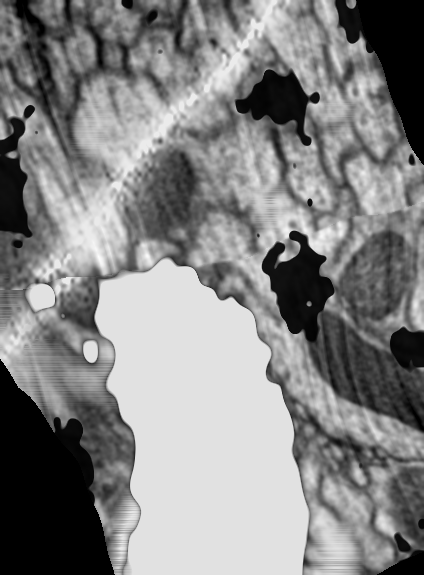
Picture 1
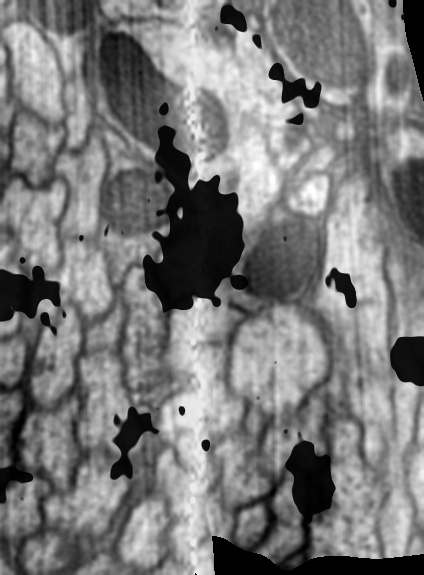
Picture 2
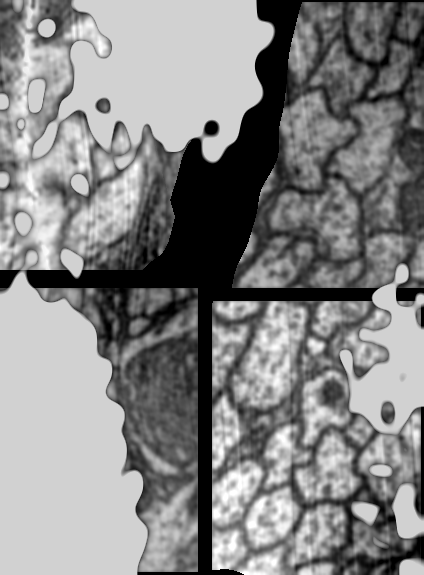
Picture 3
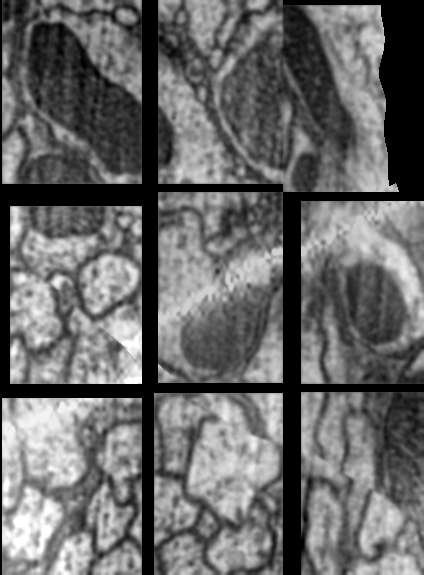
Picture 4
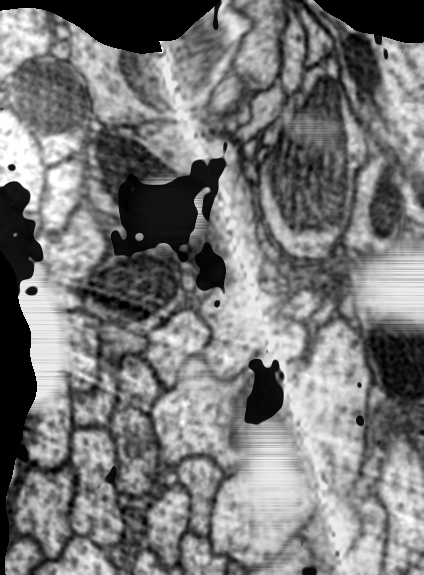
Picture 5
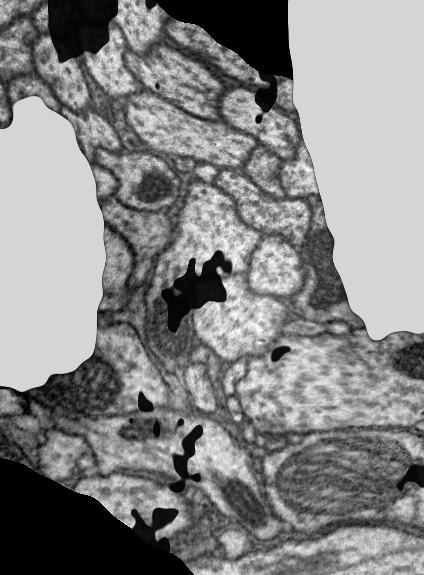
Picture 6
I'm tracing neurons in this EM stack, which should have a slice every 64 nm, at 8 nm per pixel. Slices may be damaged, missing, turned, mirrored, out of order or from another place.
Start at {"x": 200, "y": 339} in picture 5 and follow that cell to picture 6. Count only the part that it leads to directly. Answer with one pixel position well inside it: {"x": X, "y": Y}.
{"x": 275, "y": 269}

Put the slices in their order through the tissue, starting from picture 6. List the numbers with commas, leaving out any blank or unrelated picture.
6, 3, 4, 2, 1, 5

